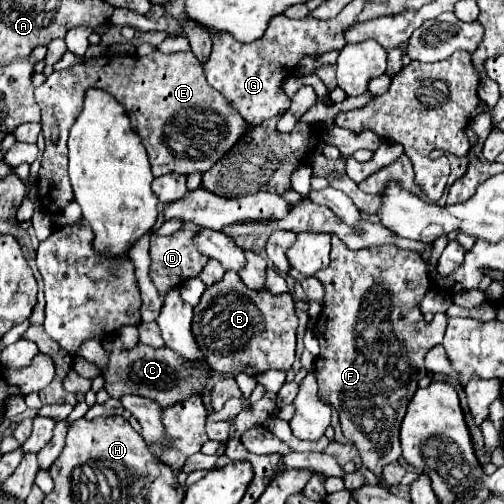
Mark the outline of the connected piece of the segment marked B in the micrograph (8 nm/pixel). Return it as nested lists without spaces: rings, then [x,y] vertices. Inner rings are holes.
[[[227,271],[221,283],[215,283],[205,291],[201,303],[195,307],[193,317],[193,335],[201,351],[205,351],[209,367],[221,375],[231,377],[239,373],[259,375],[269,369],[289,371],[295,359],[295,331],[297,331],[297,313],[293,297],[289,293],[273,295],[269,291],[249,291],[235,271]]]

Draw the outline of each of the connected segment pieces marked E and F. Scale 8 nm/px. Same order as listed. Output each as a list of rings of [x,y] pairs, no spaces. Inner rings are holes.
[[[153,51],[151,55],[145,55],[145,57],[101,55],[97,59],[87,59],[69,69],[53,71],[47,77],[47,81],[35,89],[35,99],[41,105],[41,125],[43,125],[43,135],[45,135],[45,151],[43,151],[41,169],[37,175],[37,191],[39,191],[41,207],[51,215],[63,213],[65,207],[73,201],[73,191],[71,191],[69,177],[67,177],[67,133],[83,109],[85,91],[91,87],[107,91],[125,107],[125,113],[131,119],[131,129],[145,143],[155,177],[161,177],[167,173],[181,173],[181,175],[205,173],[247,133],[247,123],[241,119],[241,115],[237,115],[235,107],[231,107],[229,101],[207,83],[203,75],[203,67],[201,63],[197,63],[197,57],[191,51],[169,53],[169,55]],[[53,123],[59,123],[59,129],[61,129],[57,145],[51,141]]]
[[[333,237],[331,239],[331,265],[323,271],[319,271],[315,275],[323,289],[325,289],[325,297],[323,297],[323,309],[315,321],[315,327],[313,327],[313,335],[315,339],[319,341],[319,347],[321,347],[321,353],[319,357],[315,359],[315,377],[317,377],[317,385],[319,385],[319,399],[325,401],[325,403],[331,403],[331,407],[337,409],[339,413],[339,421],[341,421],[341,429],[343,429],[343,435],[347,439],[351,439],[355,443],[355,447],[359,449],[361,453],[361,459],[365,465],[379,465],[377,473],[381,473],[381,467],[387,465],[387,463],[393,463],[395,457],[391,451],[399,451],[399,457],[401,457],[401,447],[399,447],[399,427],[401,427],[401,421],[405,417],[405,411],[407,411],[407,405],[409,405],[409,399],[415,395],[417,391],[417,383],[421,377],[427,375],[427,369],[425,369],[425,363],[423,363],[423,355],[433,349],[435,345],[441,343],[443,339],[443,331],[445,331],[445,323],[447,323],[447,315],[441,313],[441,315],[435,315],[433,323],[425,323],[423,319],[423,313],[419,311],[419,303],[421,299],[425,297],[425,293],[429,291],[431,283],[429,283],[429,275],[427,275],[427,265],[423,263],[423,259],[419,255],[413,255],[413,251],[401,251],[397,247],[375,247],[375,249],[361,249],[361,251],[349,251],[341,239]]]

